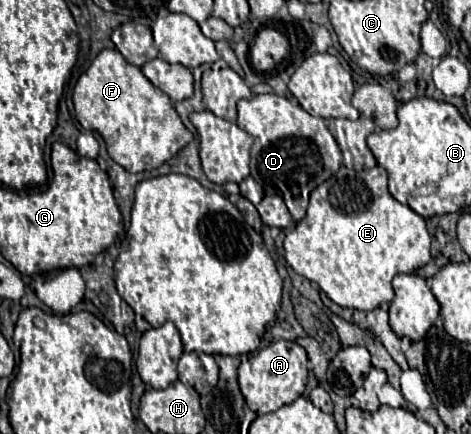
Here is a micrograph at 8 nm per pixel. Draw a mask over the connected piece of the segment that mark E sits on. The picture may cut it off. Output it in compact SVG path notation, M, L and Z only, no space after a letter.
M341 166L331 178L311 192L307 216L285 236L287 264L319 288L339 306L355 310L373 310L393 300L391 280L397 274L409 274L431 260L431 234L425 220L409 206L397 202L387 190L387 172L381 166L373 170L349 170Z

